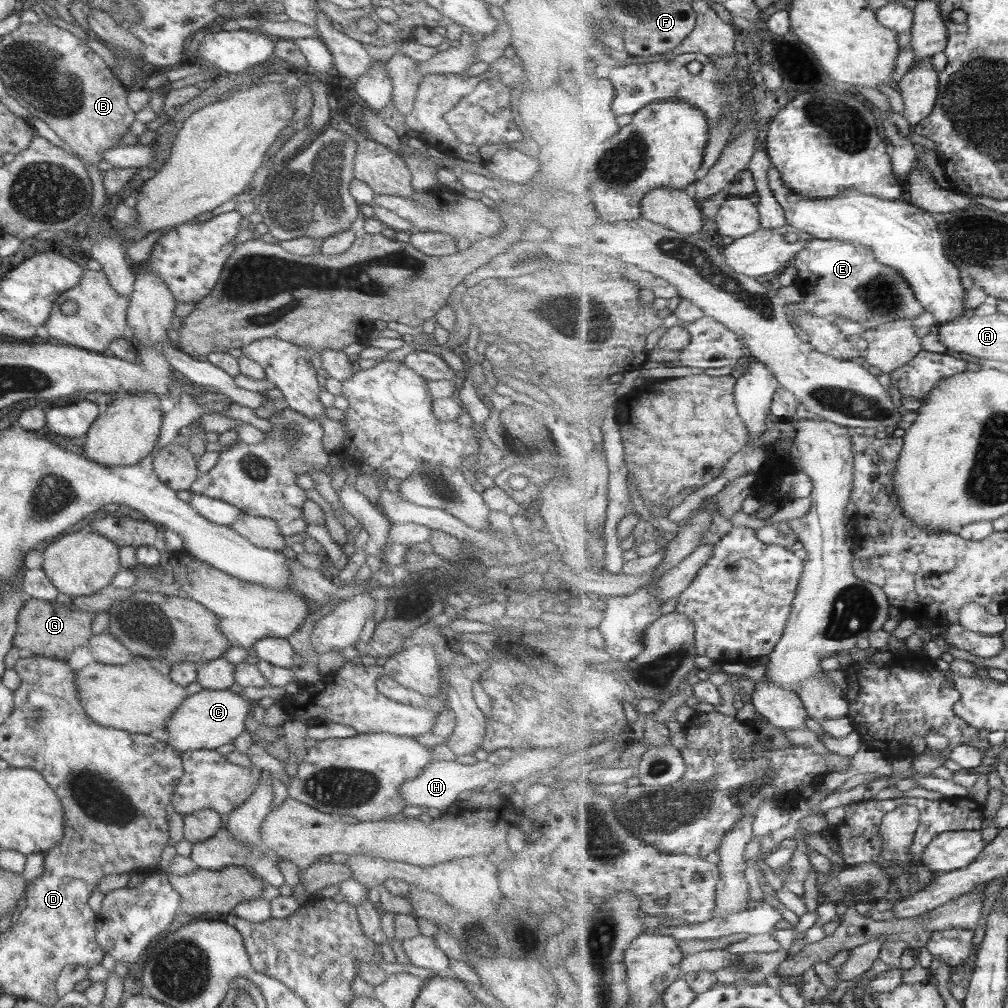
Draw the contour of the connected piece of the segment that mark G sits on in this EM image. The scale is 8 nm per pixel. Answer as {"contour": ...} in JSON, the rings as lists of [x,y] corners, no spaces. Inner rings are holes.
{"contour":[[[25,598],[16,618],[12,646],[30,650],[32,655],[65,660],[75,647],[85,645],[89,640],[93,617],[94,613],[74,609],[71,604]]]}

